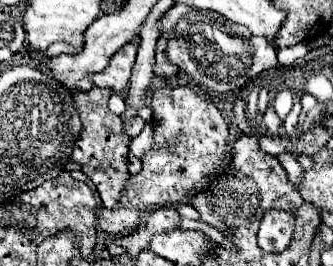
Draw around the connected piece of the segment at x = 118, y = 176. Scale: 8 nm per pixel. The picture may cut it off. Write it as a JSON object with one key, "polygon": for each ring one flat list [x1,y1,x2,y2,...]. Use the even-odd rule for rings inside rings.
{"polygon":[[93,86,89,92,73,94,73,106,83,126,75,142,75,148,71,152,71,162,79,164,81,170,91,178,105,208,113,208,113,204,117,204,117,200,121,198,125,180,129,180,129,170,127,170,129,138,123,132,123,120,107,108,107,100,111,94,113,90,105,90,97,86]]}

